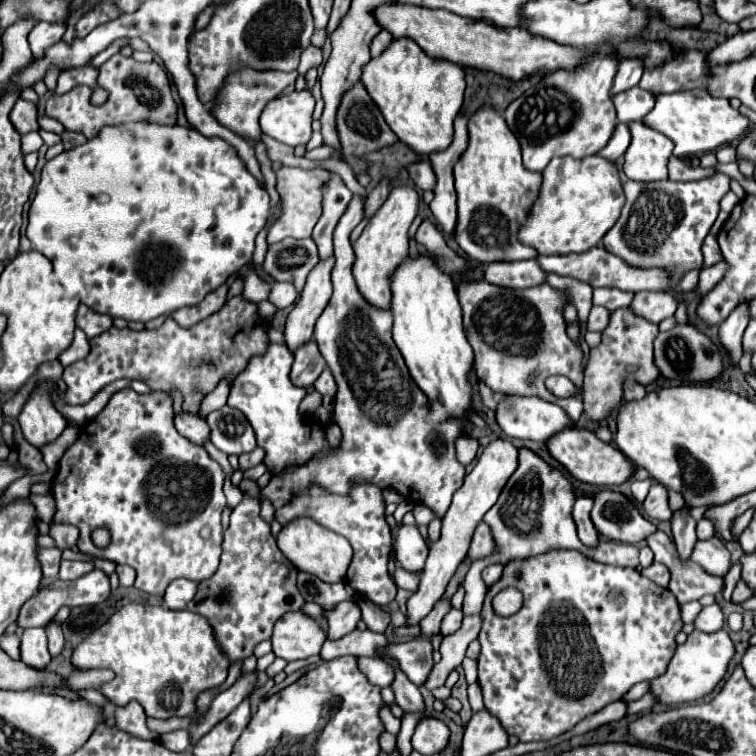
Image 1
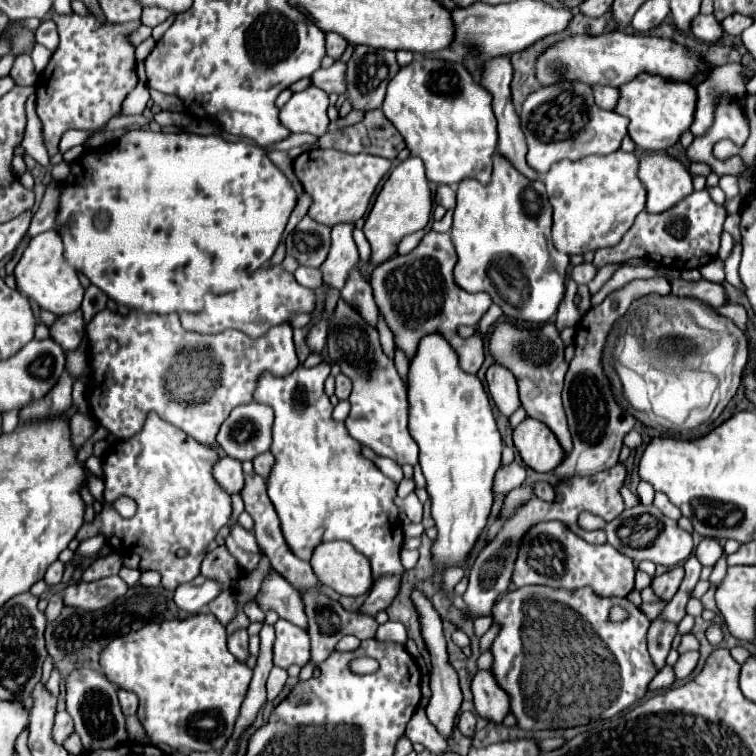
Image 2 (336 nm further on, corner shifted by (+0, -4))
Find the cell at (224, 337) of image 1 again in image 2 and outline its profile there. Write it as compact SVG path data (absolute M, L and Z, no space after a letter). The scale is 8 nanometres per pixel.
M105 308L89 322L87 334L91 350L91 378L87 384L87 400L91 406L91 414L119 440L135 436L139 428L143 428L147 412L155 412L157 416L161 416L161 420L177 426L197 442L219 448L215 436L223 420L235 406L253 400L259 376L264 371L275 376L287 376L287 372L293 372L299 366L293 348L291 326L287 324L275 326L265 336L253 340L239 330L225 330L219 334L187 332L179 322L177 312L155 314L131 310L127 316L121 316L119 312L111 312L109 308Z

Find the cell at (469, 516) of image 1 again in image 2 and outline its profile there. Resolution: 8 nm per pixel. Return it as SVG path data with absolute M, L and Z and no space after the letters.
M511 462L511 464L501 466L497 470L493 490L499 492L499 494L507 494L513 488L519 488L523 484L523 480L525 480L525 466L517 464L517 462Z

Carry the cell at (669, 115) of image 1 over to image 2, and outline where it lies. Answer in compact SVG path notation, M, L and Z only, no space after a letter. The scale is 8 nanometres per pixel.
M637 76L619 88L619 104L613 112L629 118L629 136L643 150L665 150L673 146L685 132L695 114L697 90L689 84L663 80L663 76Z

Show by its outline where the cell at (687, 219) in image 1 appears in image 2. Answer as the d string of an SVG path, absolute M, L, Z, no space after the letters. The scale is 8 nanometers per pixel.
M707 190L693 192L685 200L681 200L677 206L663 214L651 214L641 212L627 232L623 240L611 248L599 248L595 250L593 264L597 268L605 266L607 262L623 262L631 258L643 258L643 260L655 260L657 264L671 266L675 270L691 270L701 268L717 258L719 252L719 240L723 232L725 222L725 208L717 206Z

